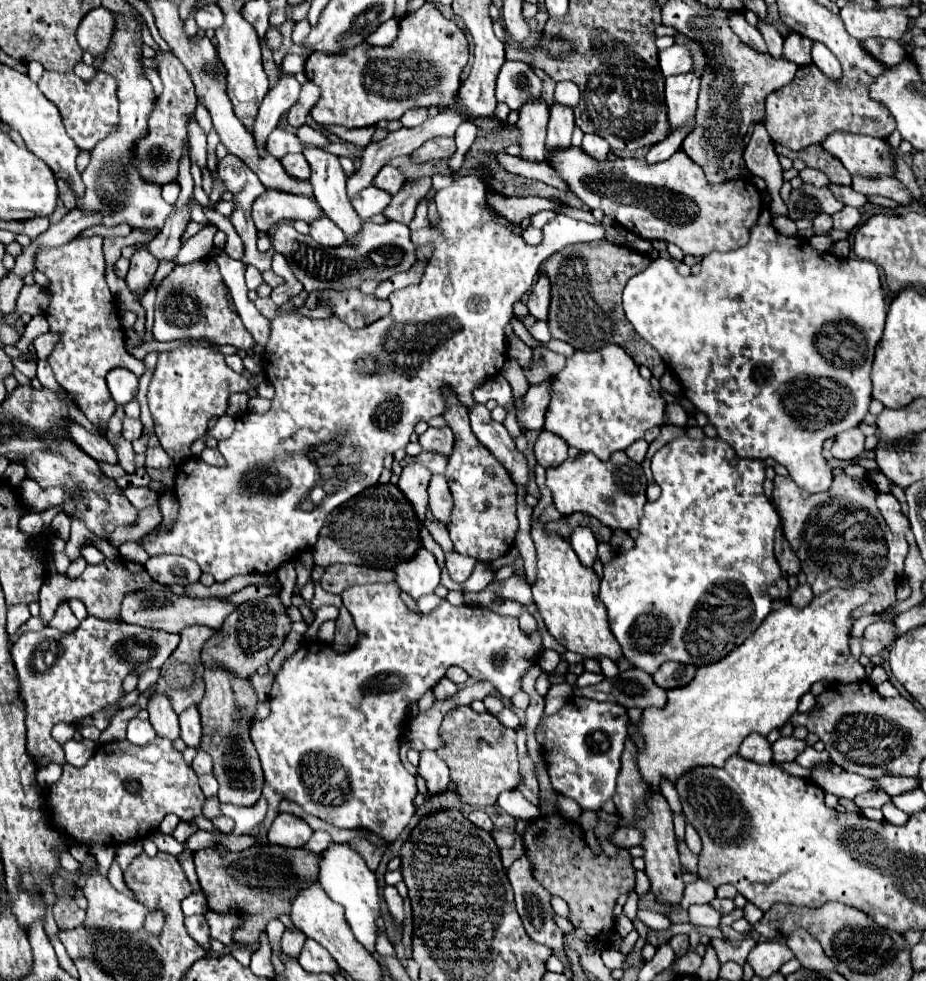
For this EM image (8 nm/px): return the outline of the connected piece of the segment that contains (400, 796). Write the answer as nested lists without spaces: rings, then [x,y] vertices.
[[[395,582],[347,588],[341,598],[355,620],[359,632],[357,646],[347,652],[337,652],[329,644],[319,644],[319,640],[305,640],[275,672],[269,692],[269,716],[251,726],[251,740],[259,752],[267,782],[279,794],[303,806],[307,814],[337,828],[365,828],[387,842],[397,840],[415,814],[415,778],[399,760],[409,704],[417,702],[427,690],[433,690],[449,666],[461,666],[475,680],[493,682],[503,698],[511,699],[521,690],[525,672],[543,652],[539,632],[525,636],[519,630],[517,618],[499,616],[479,606],[451,606],[447,600],[427,614],[415,614],[403,604],[399,592]]]

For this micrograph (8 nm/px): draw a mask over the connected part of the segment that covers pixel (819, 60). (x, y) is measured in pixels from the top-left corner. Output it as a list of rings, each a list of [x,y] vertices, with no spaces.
[[[819,42],[813,44],[813,64],[829,80],[839,80],[839,76],[841,76],[841,64],[839,64],[839,60],[833,56],[833,52],[825,44],[819,44]]]

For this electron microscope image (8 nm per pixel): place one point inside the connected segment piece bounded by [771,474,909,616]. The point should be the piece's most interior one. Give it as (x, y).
(840, 537)

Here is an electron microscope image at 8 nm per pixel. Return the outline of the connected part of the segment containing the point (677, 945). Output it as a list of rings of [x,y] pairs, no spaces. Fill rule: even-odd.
[[[678,934],[673,936],[669,940],[669,943],[675,952],[675,956],[677,956],[680,951],[681,951],[680,953],[680,956],[681,956],[681,955],[684,955],[688,950],[689,938],[687,935]]]

